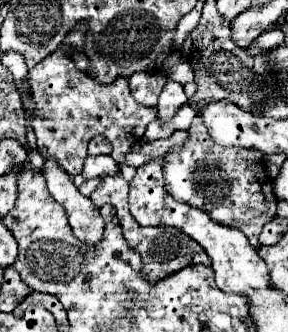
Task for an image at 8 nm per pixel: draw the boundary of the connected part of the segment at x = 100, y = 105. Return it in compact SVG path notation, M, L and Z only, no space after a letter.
M80 21L52 55L44 57L34 69L30 69L30 89L36 101L36 115L32 119L32 129L38 139L38 149L44 157L54 157L70 173L82 173L84 161L88 157L88 143L96 135L104 135L112 145L112 159L122 163L130 149L130 135L140 139L150 121L156 119L156 107L144 107L136 103L128 89L128 79L120 77L104 85L92 79L88 73L78 71L68 47L83 50L88 23Z

